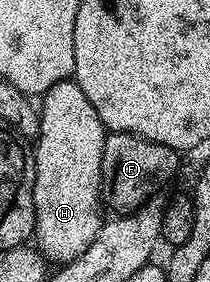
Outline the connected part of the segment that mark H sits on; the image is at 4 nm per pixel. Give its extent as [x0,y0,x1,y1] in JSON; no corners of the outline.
[33,78,107,265]

